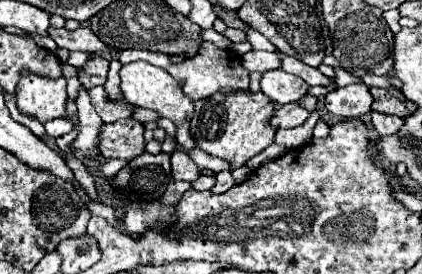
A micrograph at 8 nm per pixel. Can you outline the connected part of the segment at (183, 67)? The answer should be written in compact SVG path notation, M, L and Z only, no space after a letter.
M202 43L198 53L192 59L186 59L182 63L172 63L168 55L164 53L150 53L150 51L138 51L138 49L126 49L120 53L118 61L122 65L128 65L132 61L148 61L156 67L162 67L168 71L178 83L182 83L184 93L196 101L196 99L206 99L214 95L216 91L246 91L248 89L248 71L242 67L240 57L232 49L220 49L214 43Z

